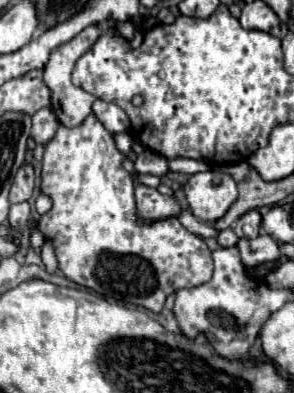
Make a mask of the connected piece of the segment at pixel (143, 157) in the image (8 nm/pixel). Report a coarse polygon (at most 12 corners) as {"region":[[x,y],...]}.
{"region":[[143,150],[135,160],[139,174],[163,176],[169,172],[167,160]]}

